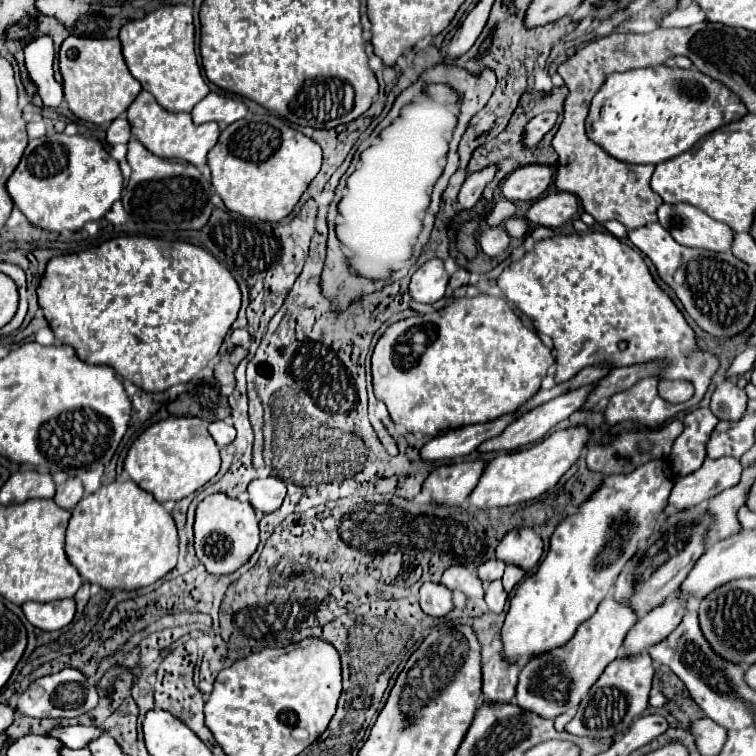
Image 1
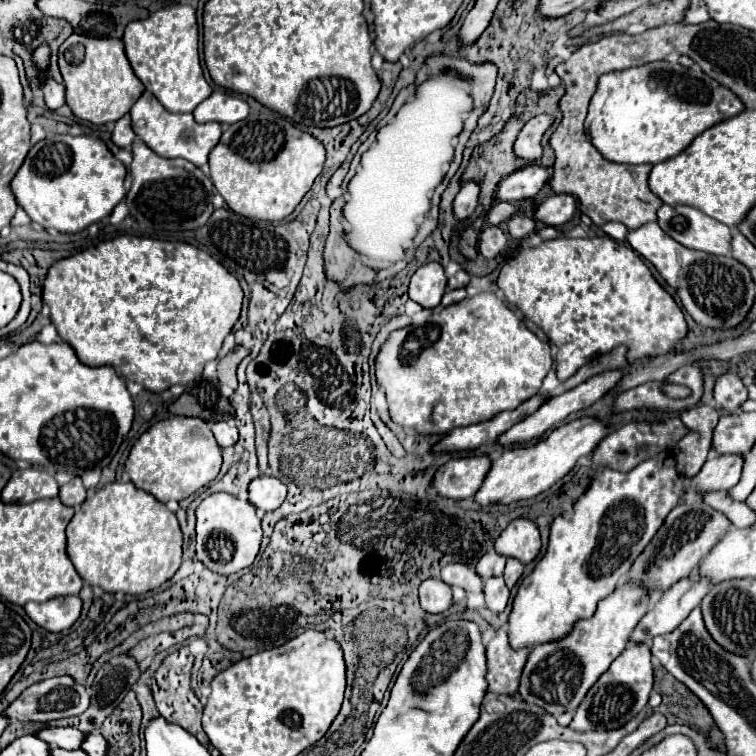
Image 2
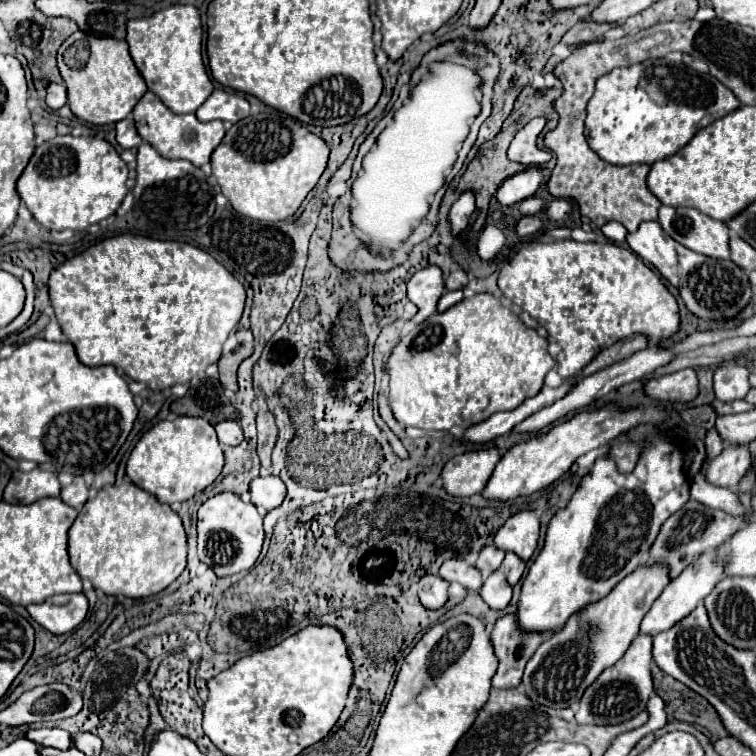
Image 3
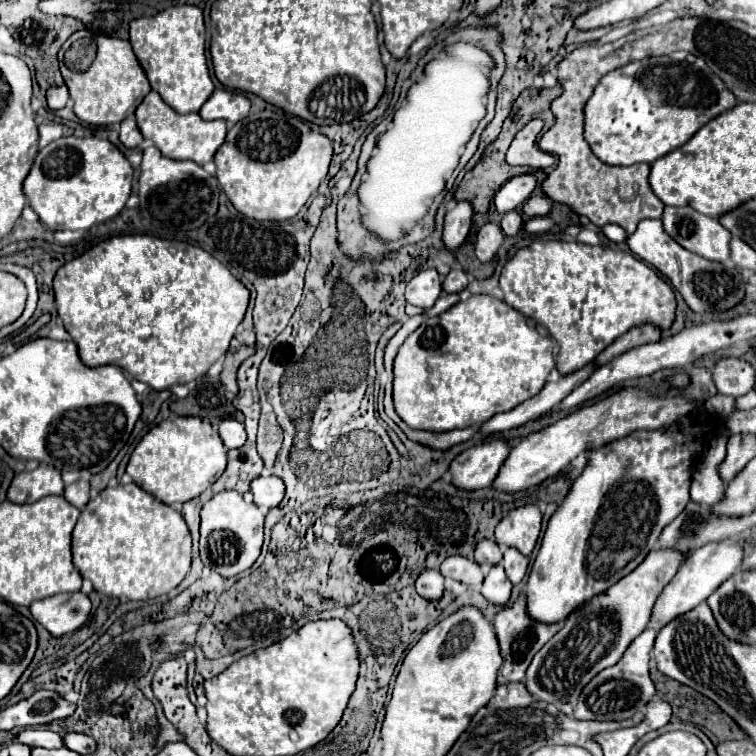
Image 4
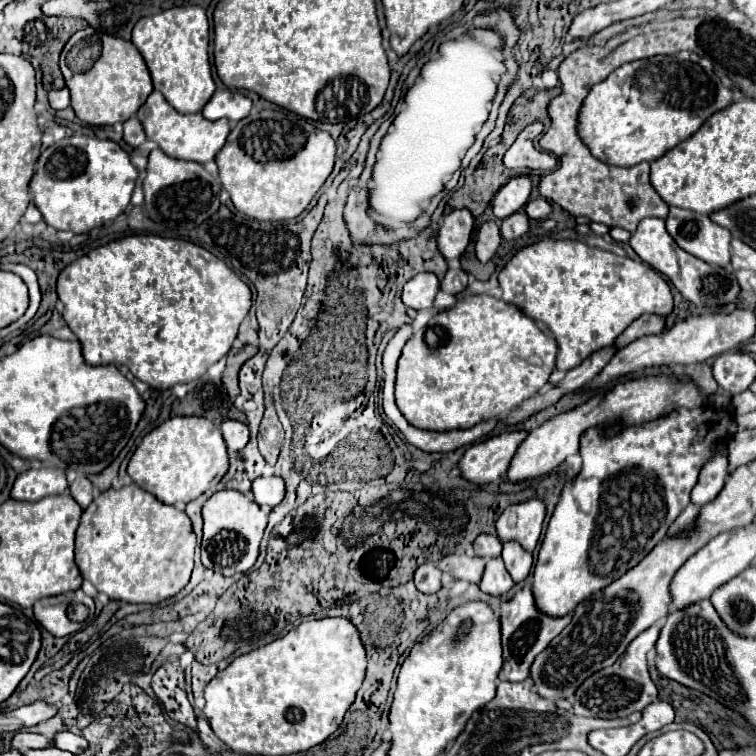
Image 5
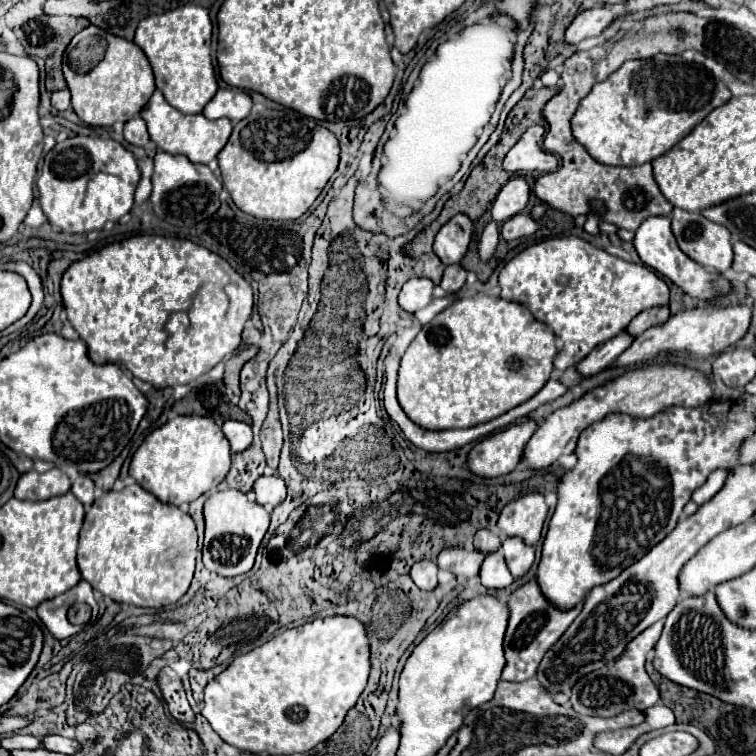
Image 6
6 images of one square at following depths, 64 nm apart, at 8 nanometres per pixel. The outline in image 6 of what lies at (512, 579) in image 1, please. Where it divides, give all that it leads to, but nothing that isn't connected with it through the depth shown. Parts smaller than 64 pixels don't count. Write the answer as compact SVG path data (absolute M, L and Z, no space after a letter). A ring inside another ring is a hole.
M506 538L502 542L500 550L502 550L506 564L514 578L522 578L534 564L534 556L536 556L534 546L524 544L524 540L520 540L520 538Z

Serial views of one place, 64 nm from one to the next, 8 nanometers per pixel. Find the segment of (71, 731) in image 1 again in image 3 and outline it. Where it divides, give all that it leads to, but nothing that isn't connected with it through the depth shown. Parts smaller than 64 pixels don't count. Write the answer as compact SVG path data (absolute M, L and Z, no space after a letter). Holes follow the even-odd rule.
M30 728L24 738L32 740L34 744L40 746L52 746L58 750L68 750L72 746L72 738L66 730L60 728Z

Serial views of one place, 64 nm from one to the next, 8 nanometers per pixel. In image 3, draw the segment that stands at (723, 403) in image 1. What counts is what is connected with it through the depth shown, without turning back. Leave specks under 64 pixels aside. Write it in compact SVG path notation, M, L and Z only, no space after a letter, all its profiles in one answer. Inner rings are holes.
M724 362L714 370L714 392L718 400L742 400L750 390L750 370L736 362Z

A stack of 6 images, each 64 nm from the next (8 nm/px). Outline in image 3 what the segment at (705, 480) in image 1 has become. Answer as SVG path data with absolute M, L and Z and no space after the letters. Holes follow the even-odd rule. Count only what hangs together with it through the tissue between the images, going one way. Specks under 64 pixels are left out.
M732 444L732 448L724 448L724 452L714 458L708 466L706 478L730 490L736 490L736 484L742 480L746 466L752 462L752 452L746 444Z

